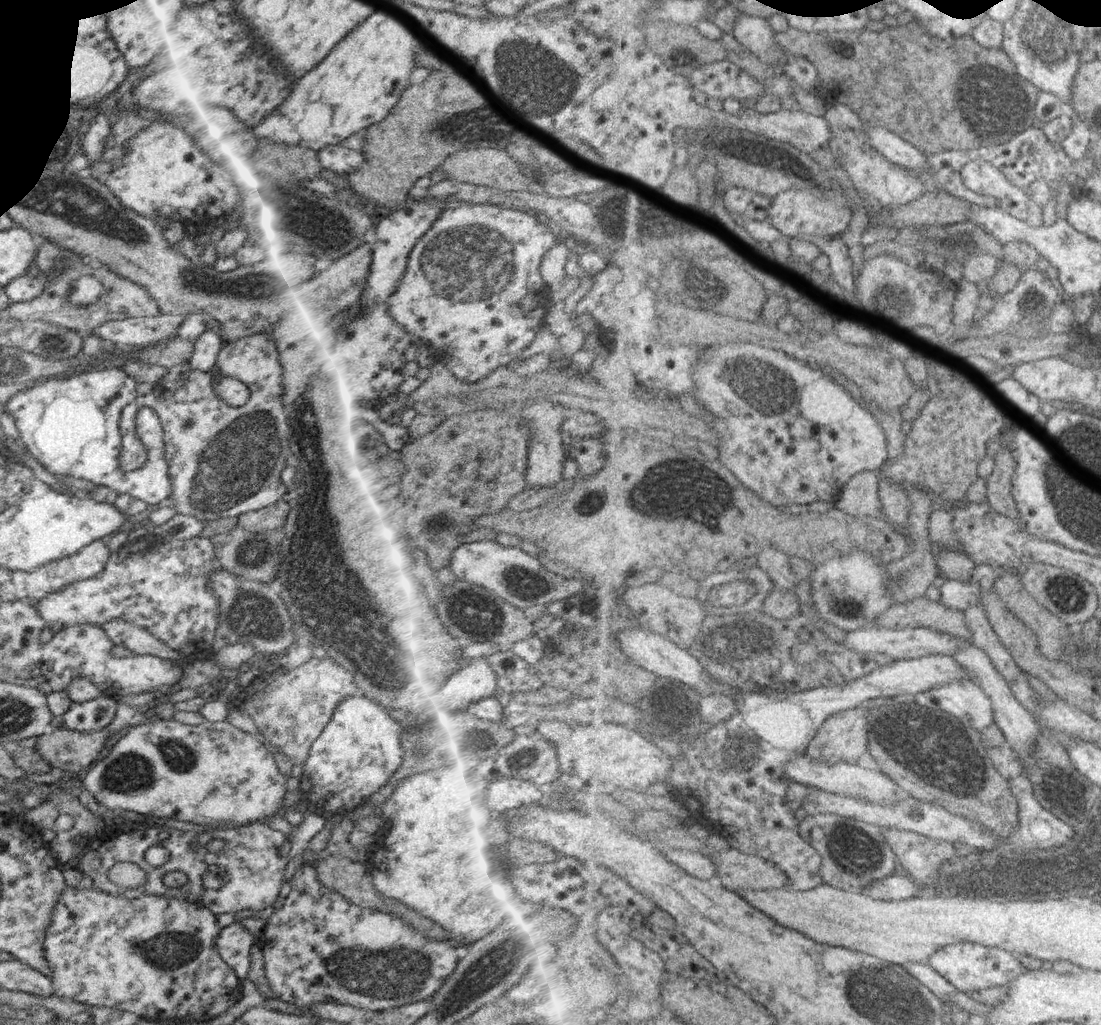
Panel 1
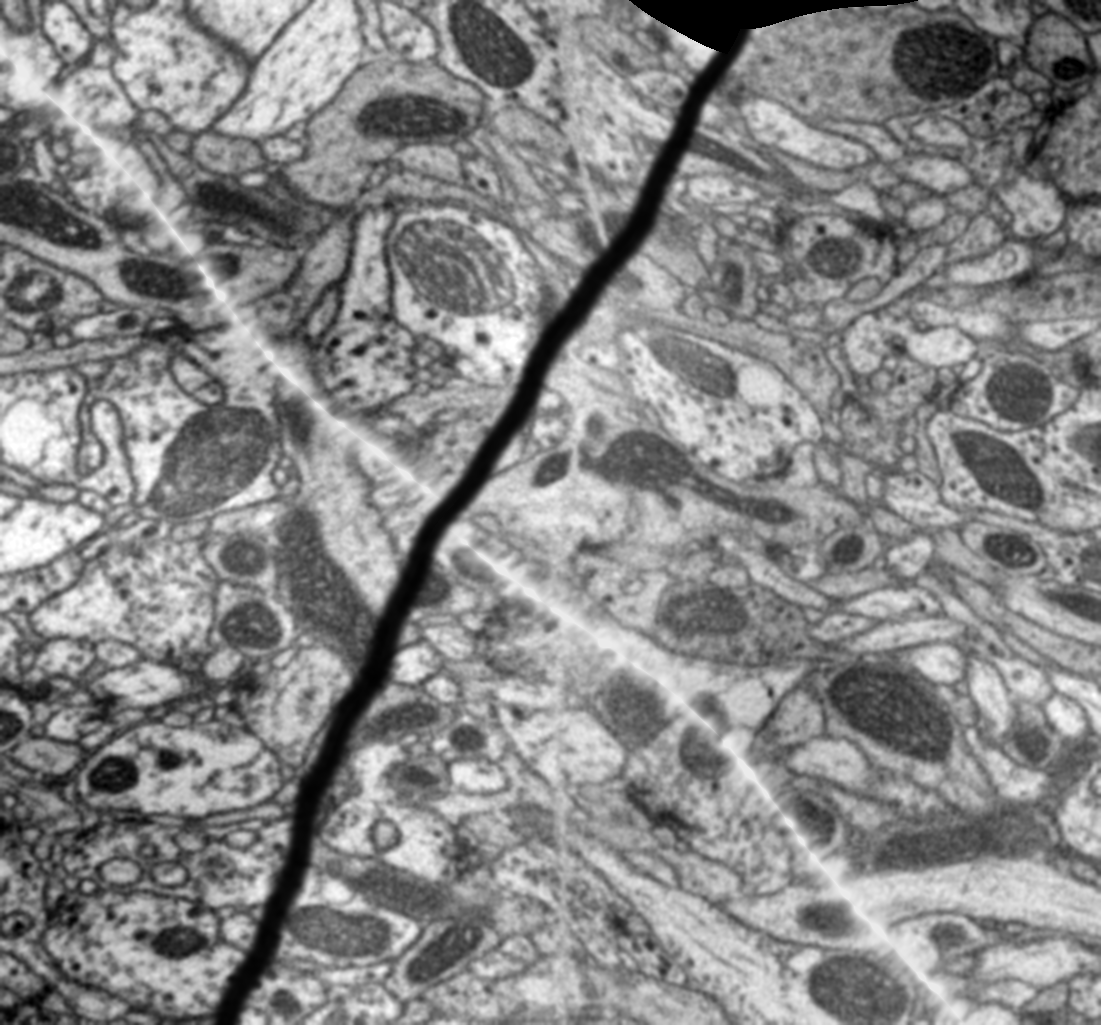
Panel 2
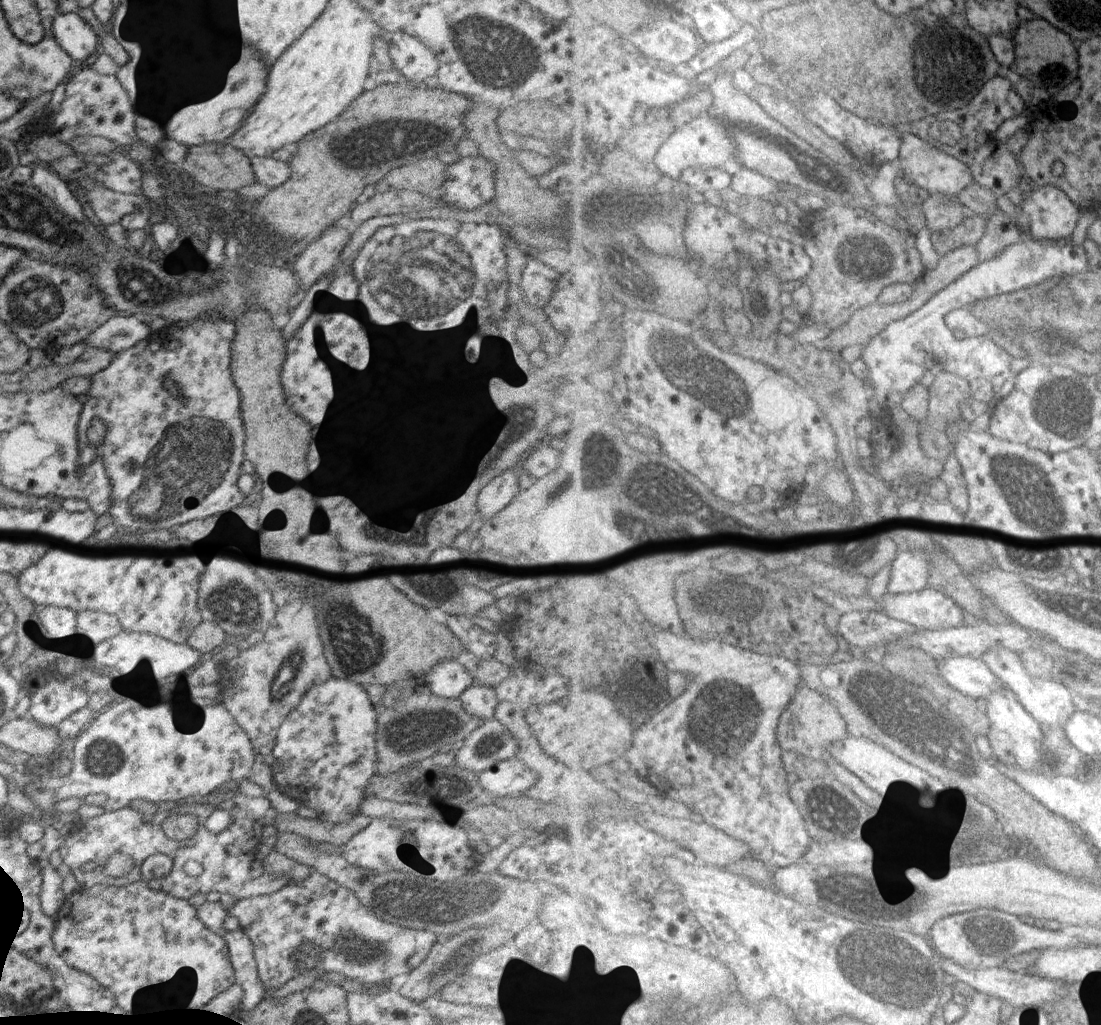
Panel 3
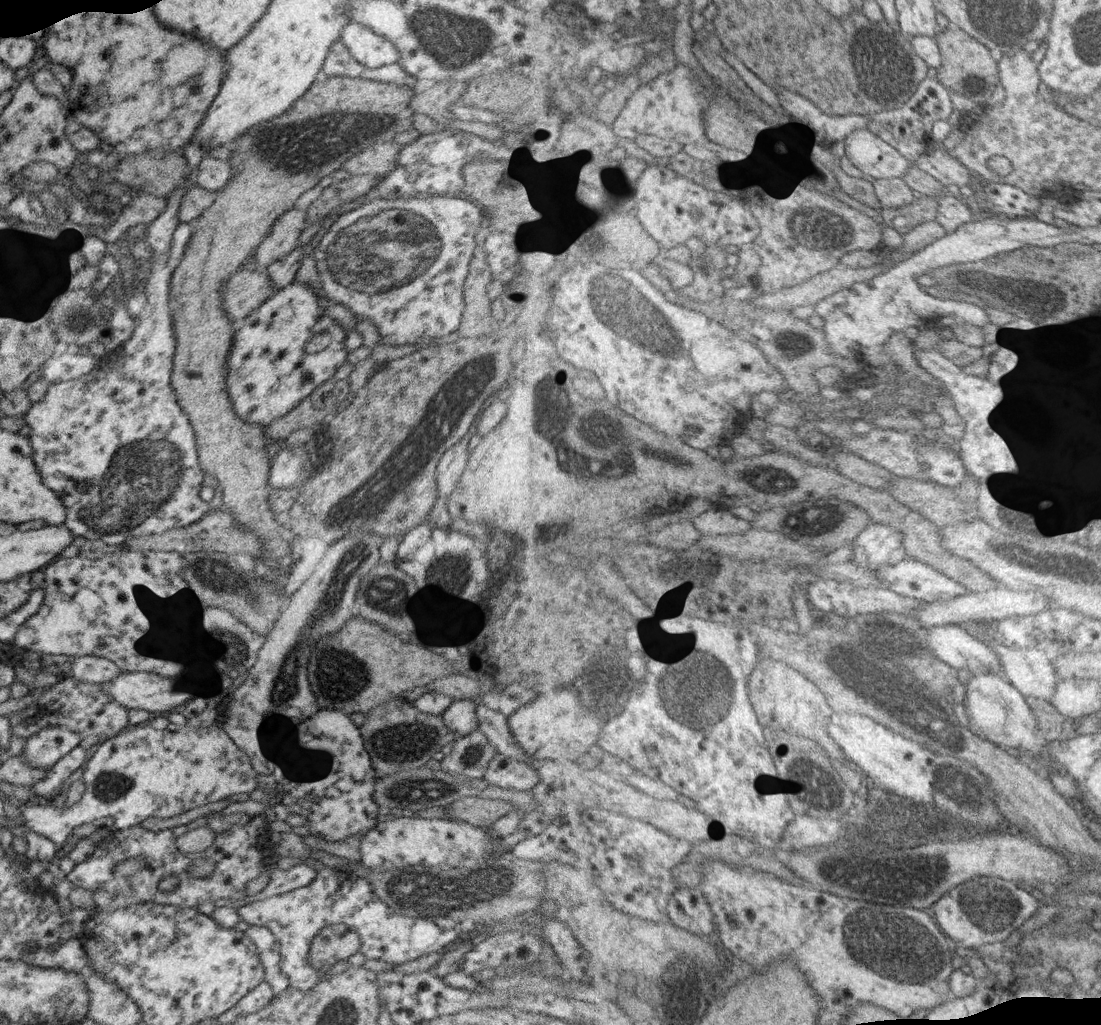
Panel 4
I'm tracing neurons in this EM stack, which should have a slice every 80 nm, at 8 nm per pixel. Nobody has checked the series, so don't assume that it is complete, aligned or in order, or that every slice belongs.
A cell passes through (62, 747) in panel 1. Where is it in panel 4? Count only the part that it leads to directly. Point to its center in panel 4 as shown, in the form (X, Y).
(13, 771)

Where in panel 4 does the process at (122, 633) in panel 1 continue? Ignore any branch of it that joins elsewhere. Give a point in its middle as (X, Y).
(88, 670)

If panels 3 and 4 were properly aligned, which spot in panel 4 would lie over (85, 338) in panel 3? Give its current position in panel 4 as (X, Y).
(25, 377)

